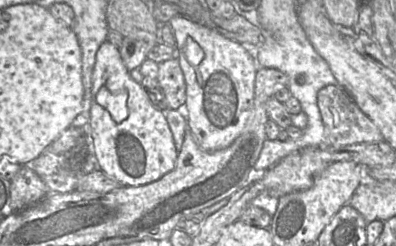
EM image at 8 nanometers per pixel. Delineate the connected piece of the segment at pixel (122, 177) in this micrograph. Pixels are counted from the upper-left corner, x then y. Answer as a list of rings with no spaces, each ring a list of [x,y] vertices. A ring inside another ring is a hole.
[[[109,41],[101,44],[96,53],[90,92],[90,138],[92,160],[98,168],[122,185],[139,186],[158,180],[176,164],[178,152],[173,135],[162,111],[150,101],[143,88],[134,81],[121,58],[119,47]]]

